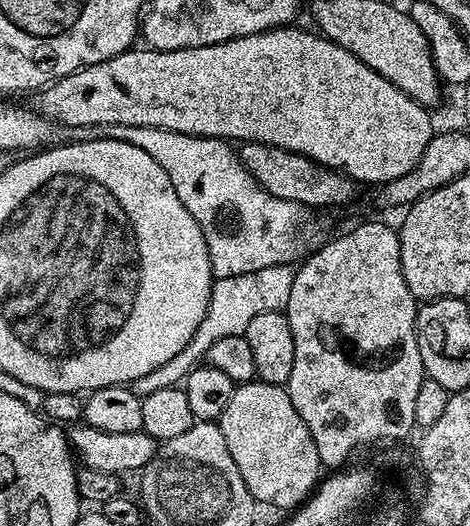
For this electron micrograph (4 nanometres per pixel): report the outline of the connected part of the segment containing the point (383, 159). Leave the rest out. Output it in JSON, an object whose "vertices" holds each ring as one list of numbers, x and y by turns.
{"vertices":[[287,25,273,27,271,31,261,31,243,39,233,39,216,45,193,47,183,51,155,51,153,49,138,51,139,49,131,49,112,57,108,61,100,61,96,65,82,67,76,73,56,80,48,87,43,87,36,95,36,99,38,99,36,111,42,118,53,119,62,127,97,129,100,125,115,123,125,127,159,127,176,133,199,135,209,139,227,141,238,139,237,141,242,143,267,143,297,155,303,155,305,159,311,159,313,163,319,163,321,167,329,167,330,170,337,171,339,175,347,175,358,185,362,185,362,183,381,185,396,177,404,177,404,173,408,173,408,169,412,169,416,165,416,161,420,161,424,149,428,149,428,141,436,133,430,123,430,111,421,107,416,101,412,101,412,97,408,97,400,89,396,89,396,85,392,85,392,81,384,81,384,77,380,77,380,73,368,69,368,65,364,65,360,61,360,57,352,57,352,53,348,53,348,49,340,49,340,45,336,45,331,39,327,39,313,30,310,31,301,31,298,25]]}

